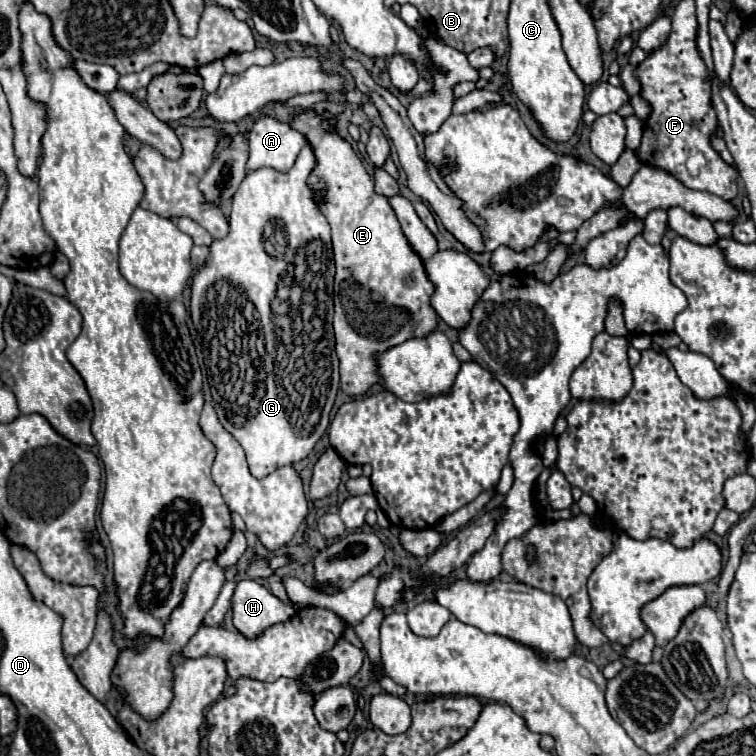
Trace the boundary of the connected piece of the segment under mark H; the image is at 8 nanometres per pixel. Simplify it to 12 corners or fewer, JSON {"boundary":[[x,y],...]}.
{"boundary":[[245,579],[233,593],[233,625],[247,639],[295,609]]}

